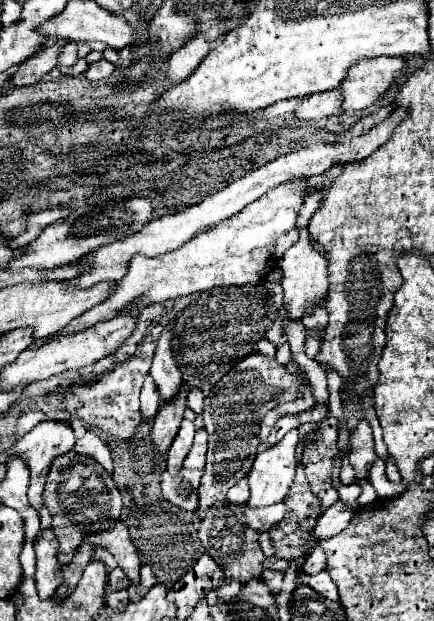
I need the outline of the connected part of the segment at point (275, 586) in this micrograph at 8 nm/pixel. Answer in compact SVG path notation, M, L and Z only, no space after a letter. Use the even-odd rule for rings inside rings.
M265 570L265 574L263 574L263 582L273 590L273 594L279 594L279 592L281 592L281 582L283 582L283 572Z

